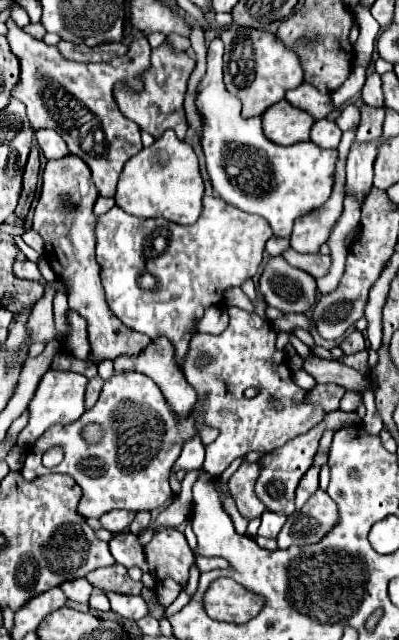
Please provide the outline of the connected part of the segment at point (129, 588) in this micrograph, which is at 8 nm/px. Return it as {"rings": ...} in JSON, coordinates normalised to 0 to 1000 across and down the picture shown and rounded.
{"rings":[[[286,881],[276,888],[241,888],[231,891],[216,906],[236,916],[251,919],[256,925],[291,925],[291,928],[351,928],[356,922],[356,909],[336,909],[321,900],[321,891],[301,881]]]}

